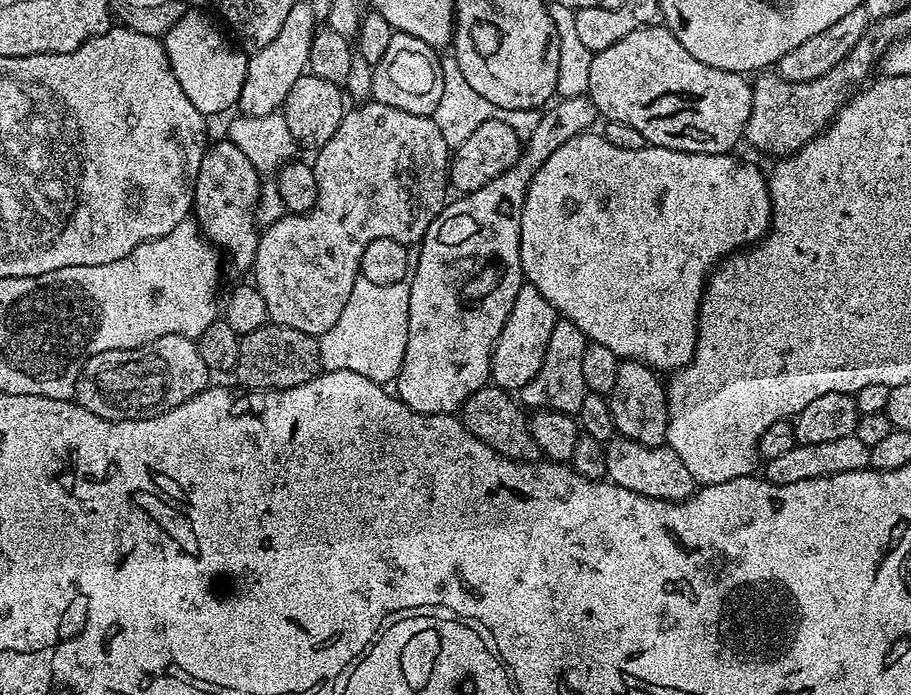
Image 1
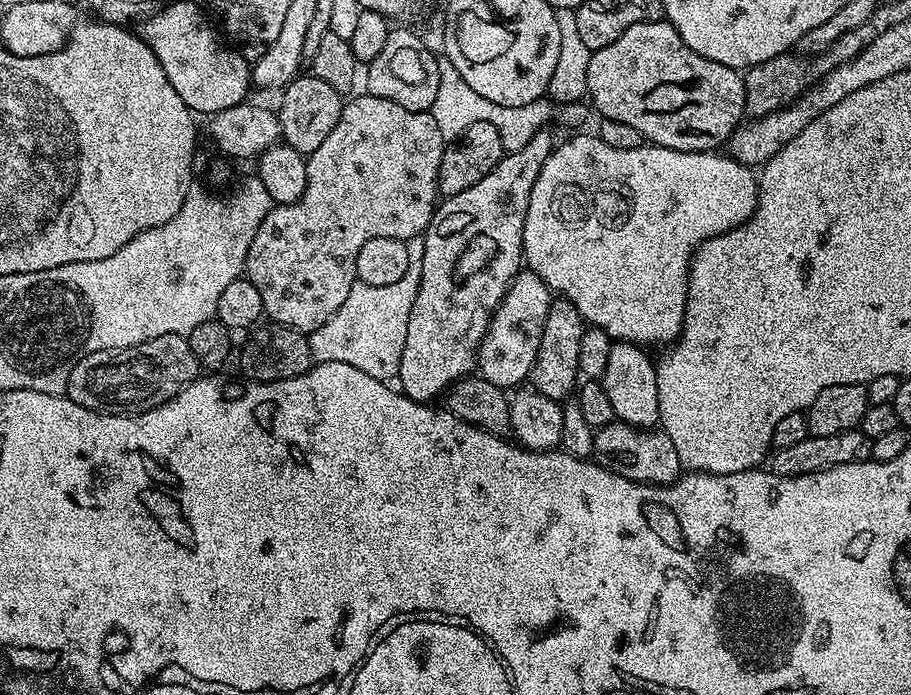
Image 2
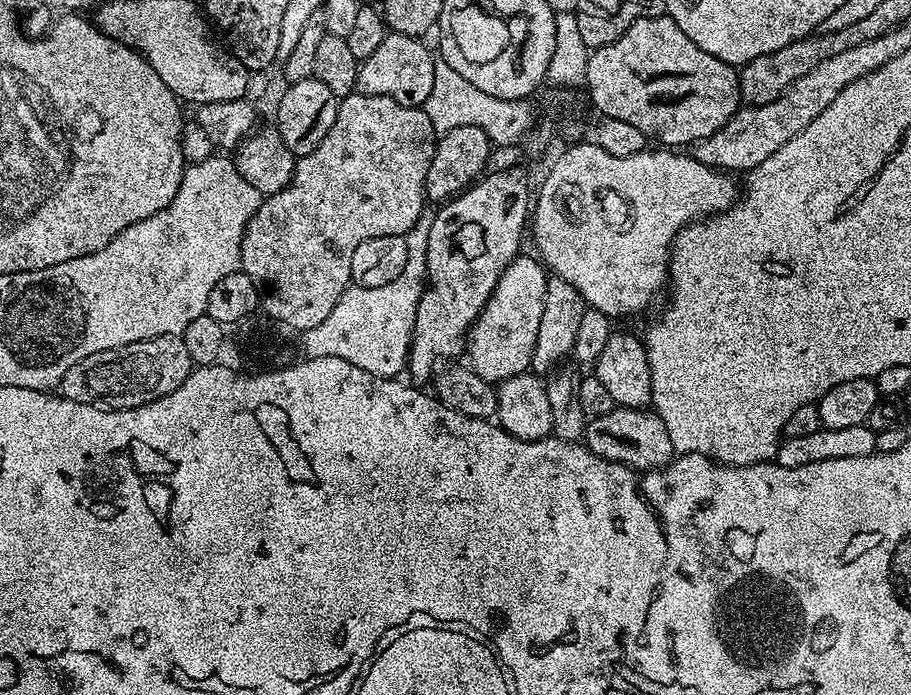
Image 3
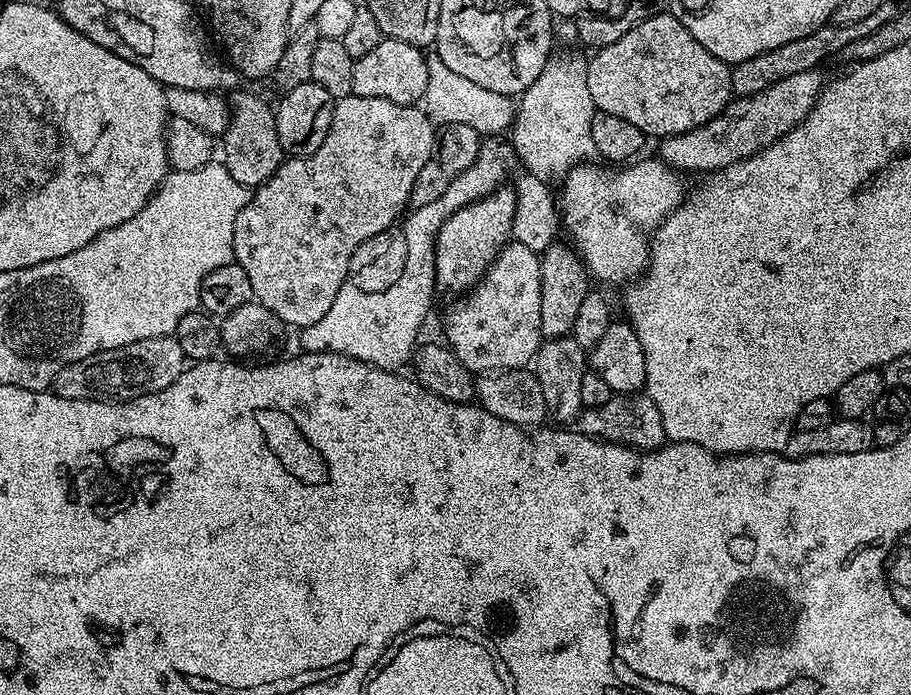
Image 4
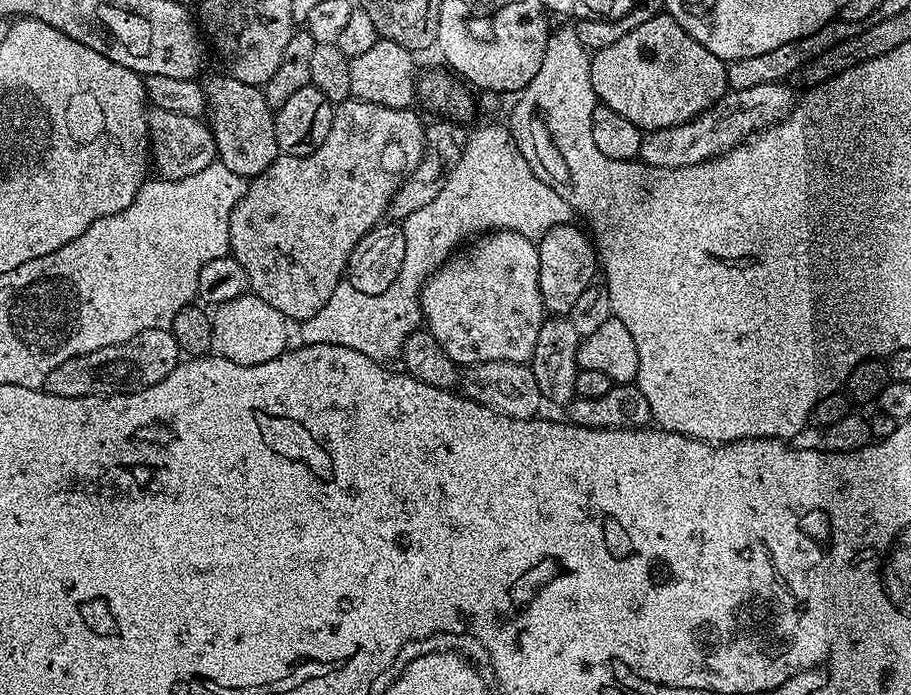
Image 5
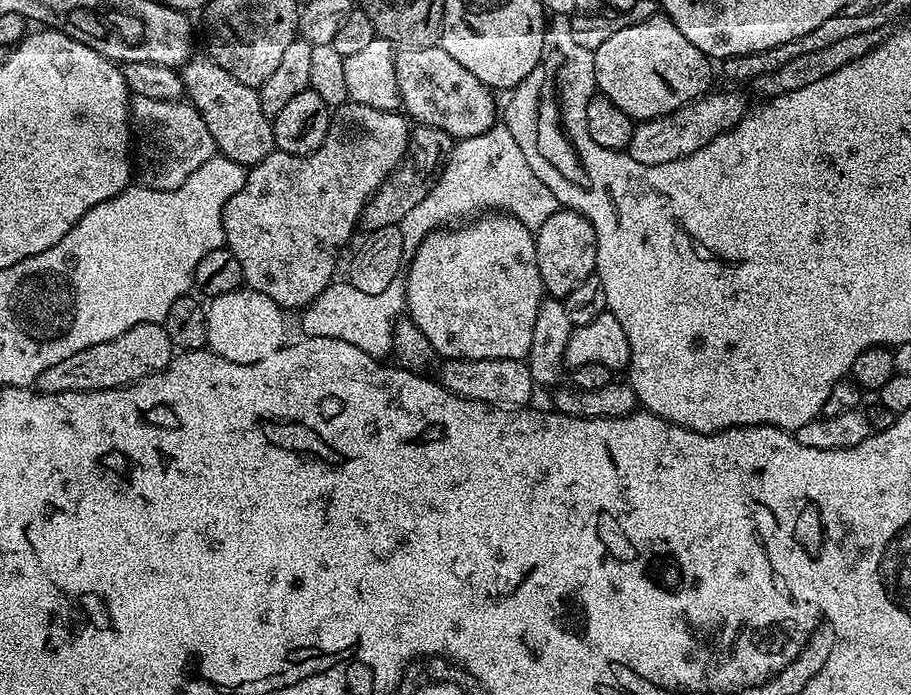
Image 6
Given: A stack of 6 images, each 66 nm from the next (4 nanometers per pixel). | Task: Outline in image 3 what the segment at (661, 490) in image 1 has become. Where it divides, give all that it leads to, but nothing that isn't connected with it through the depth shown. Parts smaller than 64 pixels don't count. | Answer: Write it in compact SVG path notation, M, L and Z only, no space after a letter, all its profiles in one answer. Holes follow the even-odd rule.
M617 407L610 414L593 416L584 428L582 437L584 447L610 462L624 464L638 472L651 472L665 468L674 458L674 449L670 442L670 433L655 410L643 408Z

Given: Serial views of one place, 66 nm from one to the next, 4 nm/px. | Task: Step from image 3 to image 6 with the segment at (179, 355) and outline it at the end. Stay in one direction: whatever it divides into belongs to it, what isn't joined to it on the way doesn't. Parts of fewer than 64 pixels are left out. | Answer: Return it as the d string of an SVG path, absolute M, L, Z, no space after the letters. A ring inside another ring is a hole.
M139 324L110 342L98 342L98 346L78 350L78 354L70 354L70 358L42 370L35 387L50 394L124 388L127 384L137 384L142 378L162 371L172 359L174 349L163 324Z

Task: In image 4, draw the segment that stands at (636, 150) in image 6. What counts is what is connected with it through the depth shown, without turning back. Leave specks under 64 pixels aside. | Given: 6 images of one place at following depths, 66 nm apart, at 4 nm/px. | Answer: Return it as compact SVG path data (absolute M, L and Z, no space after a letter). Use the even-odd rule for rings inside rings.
M815 68L802 70L802 74L790 74L790 78L782 78L782 82L774 82L774 86L758 94L737 96L729 100L726 107L710 122L694 130L686 130L686 134L663 137L659 141L659 159L681 174L707 174L758 154L807 118L826 87L822 73Z

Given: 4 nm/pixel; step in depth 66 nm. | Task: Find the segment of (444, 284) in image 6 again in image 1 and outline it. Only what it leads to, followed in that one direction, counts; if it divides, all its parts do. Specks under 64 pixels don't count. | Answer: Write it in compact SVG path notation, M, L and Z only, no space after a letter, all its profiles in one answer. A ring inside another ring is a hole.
M525 283L518 290L518 298L510 310L510 318L498 334L492 347L490 380L495 387L505 390L519 390L526 386L542 370L542 358L546 358L546 342L550 342L550 330L554 330L558 313L532 284Z

